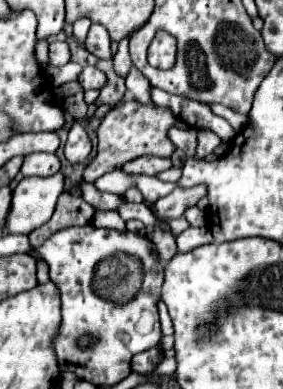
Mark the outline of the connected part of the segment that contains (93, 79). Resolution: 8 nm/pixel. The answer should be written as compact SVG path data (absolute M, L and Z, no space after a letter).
M84 67L78 75L78 83L82 89L102 89L106 83L106 75L96 67Z

